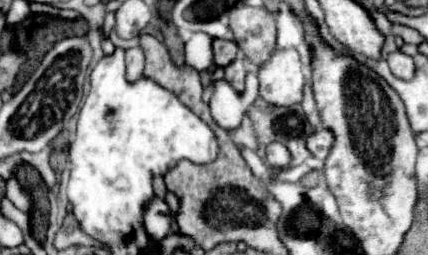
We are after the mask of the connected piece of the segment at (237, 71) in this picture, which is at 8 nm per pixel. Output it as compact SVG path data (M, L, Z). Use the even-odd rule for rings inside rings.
M239 55L231 65L227 65L225 79L227 79L237 91L243 91L243 89L245 89L245 65L243 65L243 57L241 57L241 55Z

